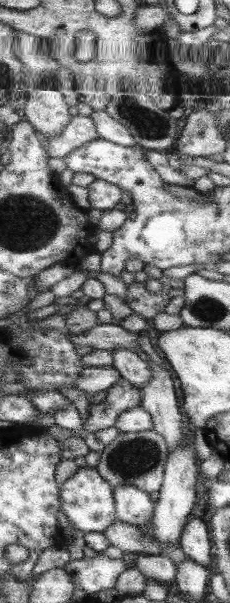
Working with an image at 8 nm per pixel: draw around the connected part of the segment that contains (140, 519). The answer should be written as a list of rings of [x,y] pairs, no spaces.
[[[122,485],[115,489],[117,515],[126,523],[142,527],[152,522],[155,514],[155,496],[138,489],[136,485]]]

